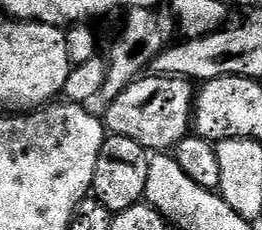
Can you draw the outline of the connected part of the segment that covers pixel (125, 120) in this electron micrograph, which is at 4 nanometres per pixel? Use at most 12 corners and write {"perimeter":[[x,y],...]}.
{"perimeter":[[147,74],[101,119],[151,154],[188,135],[194,83]]}

